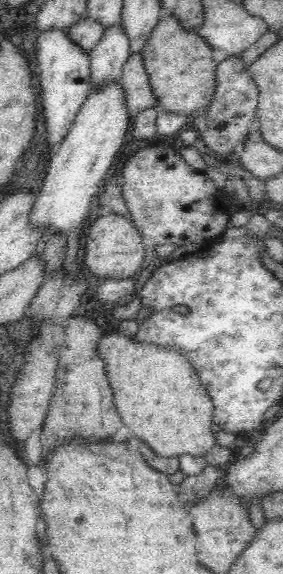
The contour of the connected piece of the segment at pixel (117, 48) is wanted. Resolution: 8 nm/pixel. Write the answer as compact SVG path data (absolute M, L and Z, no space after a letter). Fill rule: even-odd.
M122 22L107 27L98 45L90 52L90 87L117 80L123 72L123 65L128 57L130 57L130 44Z

